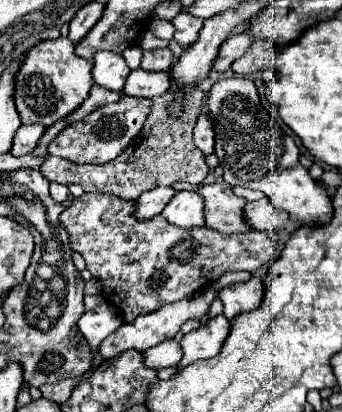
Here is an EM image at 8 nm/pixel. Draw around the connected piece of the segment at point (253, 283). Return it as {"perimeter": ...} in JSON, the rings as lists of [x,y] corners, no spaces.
{"perimeter":[[[252,276],[244,284],[232,284],[218,292],[222,304],[224,304],[224,316],[228,320],[236,318],[242,312],[256,310],[262,304],[264,298],[264,280],[258,276]]]}

